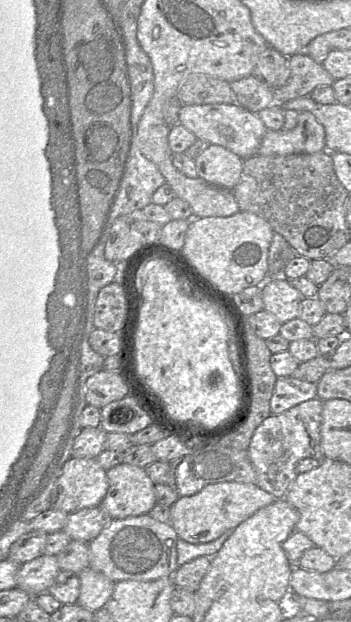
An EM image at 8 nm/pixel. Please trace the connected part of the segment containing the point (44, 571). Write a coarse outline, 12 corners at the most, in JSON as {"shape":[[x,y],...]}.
{"shape":[[56,556],[20,566],[16,588],[36,597],[60,572]]}

